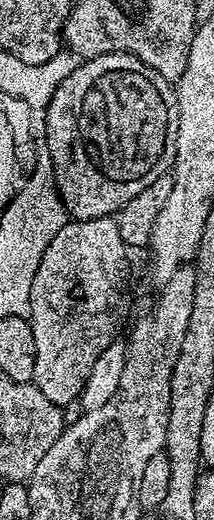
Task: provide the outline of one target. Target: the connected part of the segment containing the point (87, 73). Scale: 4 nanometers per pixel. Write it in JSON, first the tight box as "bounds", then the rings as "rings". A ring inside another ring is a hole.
{"bounds":[49,54,177,187],"rings":[[[104,54],[82,61],[80,65],[78,70],[71,71],[62,80],[61,87],[58,85],[54,89],[53,98],[49,101],[49,105],[53,107],[53,134],[57,134],[57,146],[65,146],[65,110],[69,110],[69,106],[73,106],[73,90],[89,90],[89,94],[81,94],[81,126],[85,126],[85,130],[89,130],[89,126],[93,126],[93,134],[97,134],[97,130],[109,130],[109,142],[105,142],[105,146],[97,146],[97,142],[93,142],[93,146],[89,146],[89,162],[93,162],[93,154],[105,154],[105,162],[109,162],[109,166],[101,166],[101,170],[105,170],[105,174],[109,174],[109,178],[121,178],[120,187],[128,187],[130,184],[134,184],[133,182],[141,182],[137,184],[156,183],[158,181],[156,178],[164,170],[166,173],[172,167],[173,157],[177,155],[177,96],[170,79],[155,72],[155,68],[143,64],[143,60],[139,60],[134,54]],[[113,134],[117,134],[117,150],[113,150]]]}

